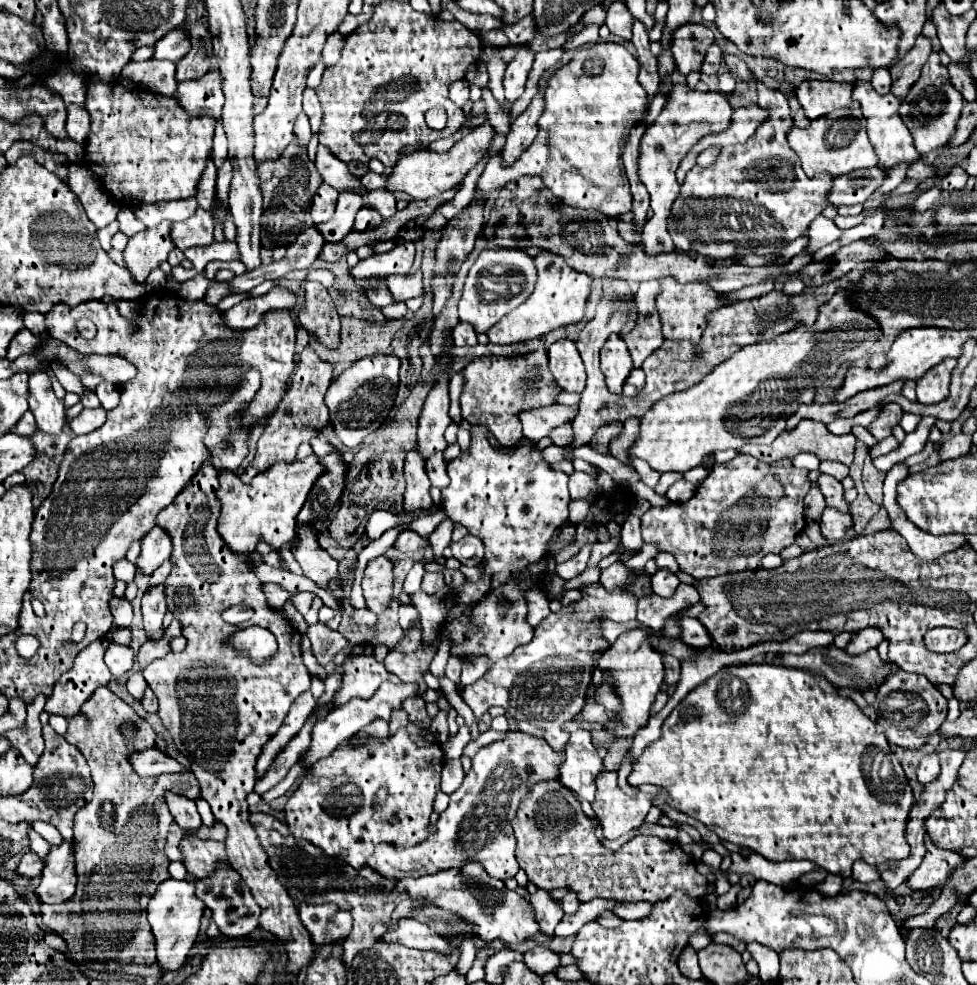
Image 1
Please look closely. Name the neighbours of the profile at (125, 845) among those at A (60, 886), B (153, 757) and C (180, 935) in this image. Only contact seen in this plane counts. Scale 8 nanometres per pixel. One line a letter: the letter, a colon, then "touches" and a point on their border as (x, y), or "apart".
A: touches (74, 852)
B: touches (152, 775)
C: touches (161, 882)

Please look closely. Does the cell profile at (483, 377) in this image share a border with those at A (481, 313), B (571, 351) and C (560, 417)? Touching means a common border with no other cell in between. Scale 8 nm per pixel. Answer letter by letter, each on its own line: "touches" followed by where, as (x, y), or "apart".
A: apart
B: touches (551, 372)
C: touches (530, 409)

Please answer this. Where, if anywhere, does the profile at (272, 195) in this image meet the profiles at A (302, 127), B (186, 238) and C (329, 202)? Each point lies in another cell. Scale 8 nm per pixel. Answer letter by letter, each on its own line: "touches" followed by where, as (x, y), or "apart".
A: touches (298, 141)
B: apart
C: touches (314, 194)

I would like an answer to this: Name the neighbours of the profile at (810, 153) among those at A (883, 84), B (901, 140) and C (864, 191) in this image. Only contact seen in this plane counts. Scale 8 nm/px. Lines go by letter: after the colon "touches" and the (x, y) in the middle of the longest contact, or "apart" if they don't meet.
A: apart
B: touches (869, 140)
C: touches (855, 170)

